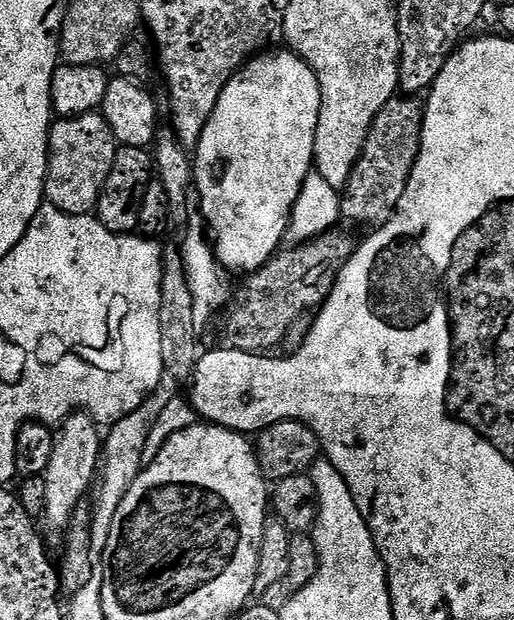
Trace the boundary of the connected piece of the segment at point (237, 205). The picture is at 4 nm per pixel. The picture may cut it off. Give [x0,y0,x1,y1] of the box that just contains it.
[194,55,313,274]

